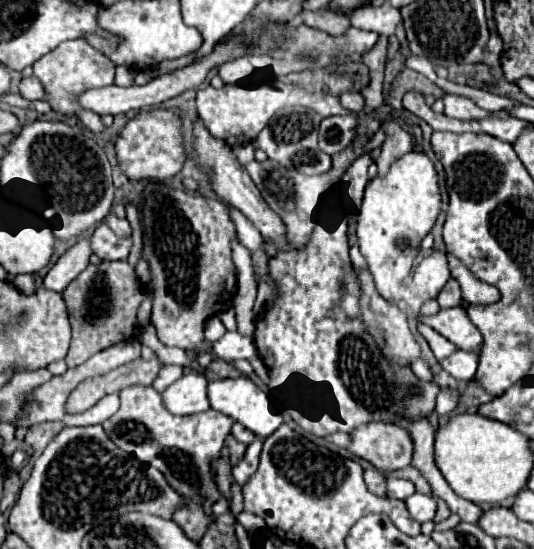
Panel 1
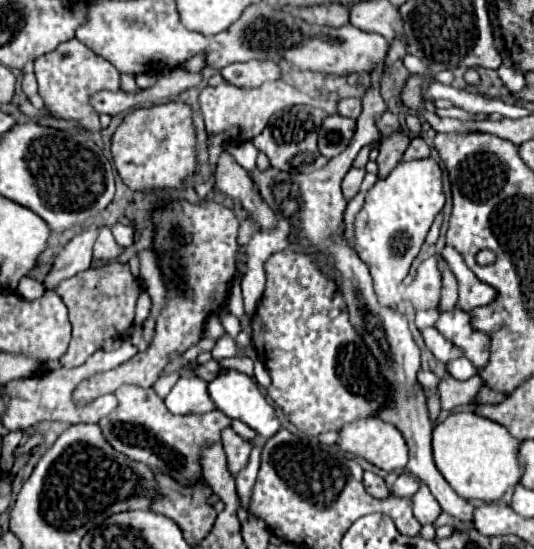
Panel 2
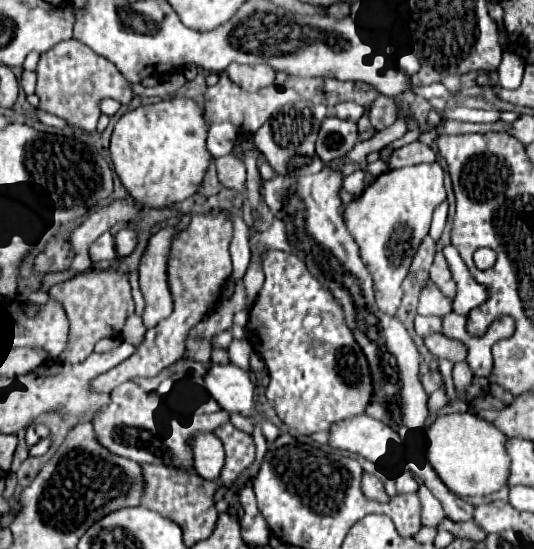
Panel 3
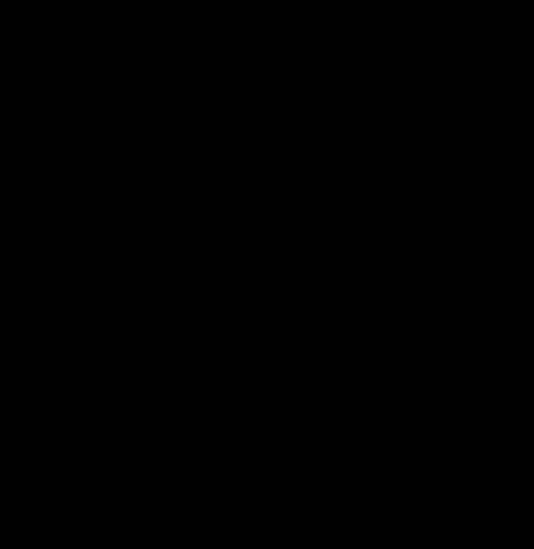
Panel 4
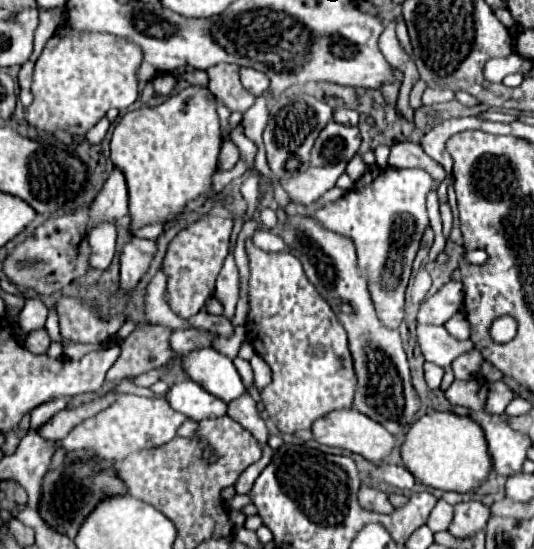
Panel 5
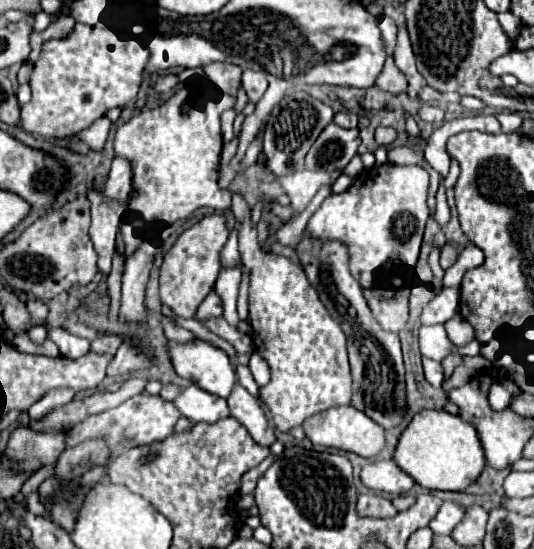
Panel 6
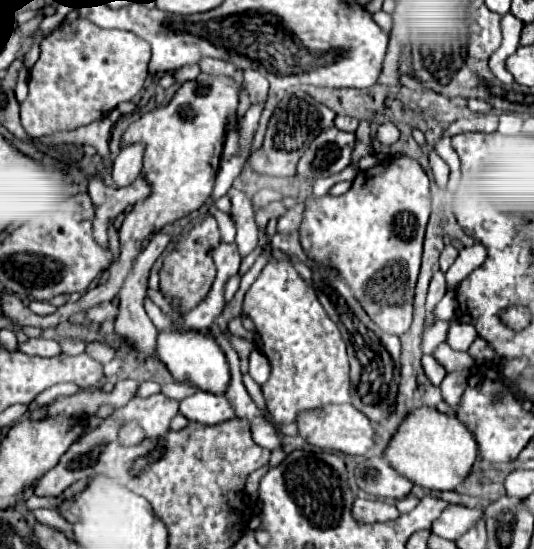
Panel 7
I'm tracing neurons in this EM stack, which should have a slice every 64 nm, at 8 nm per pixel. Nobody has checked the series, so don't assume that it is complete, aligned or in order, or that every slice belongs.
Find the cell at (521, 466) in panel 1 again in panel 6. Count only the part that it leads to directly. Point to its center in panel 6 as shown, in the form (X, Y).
(438, 451)

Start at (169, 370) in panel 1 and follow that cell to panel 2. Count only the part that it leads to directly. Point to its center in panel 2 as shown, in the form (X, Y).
(164, 385)

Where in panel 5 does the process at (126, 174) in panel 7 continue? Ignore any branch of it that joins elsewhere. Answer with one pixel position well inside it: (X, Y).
(111, 205)

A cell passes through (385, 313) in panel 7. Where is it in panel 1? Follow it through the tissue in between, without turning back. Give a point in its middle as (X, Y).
(399, 210)

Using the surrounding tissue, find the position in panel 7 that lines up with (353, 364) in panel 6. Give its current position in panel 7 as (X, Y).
(353, 364)

